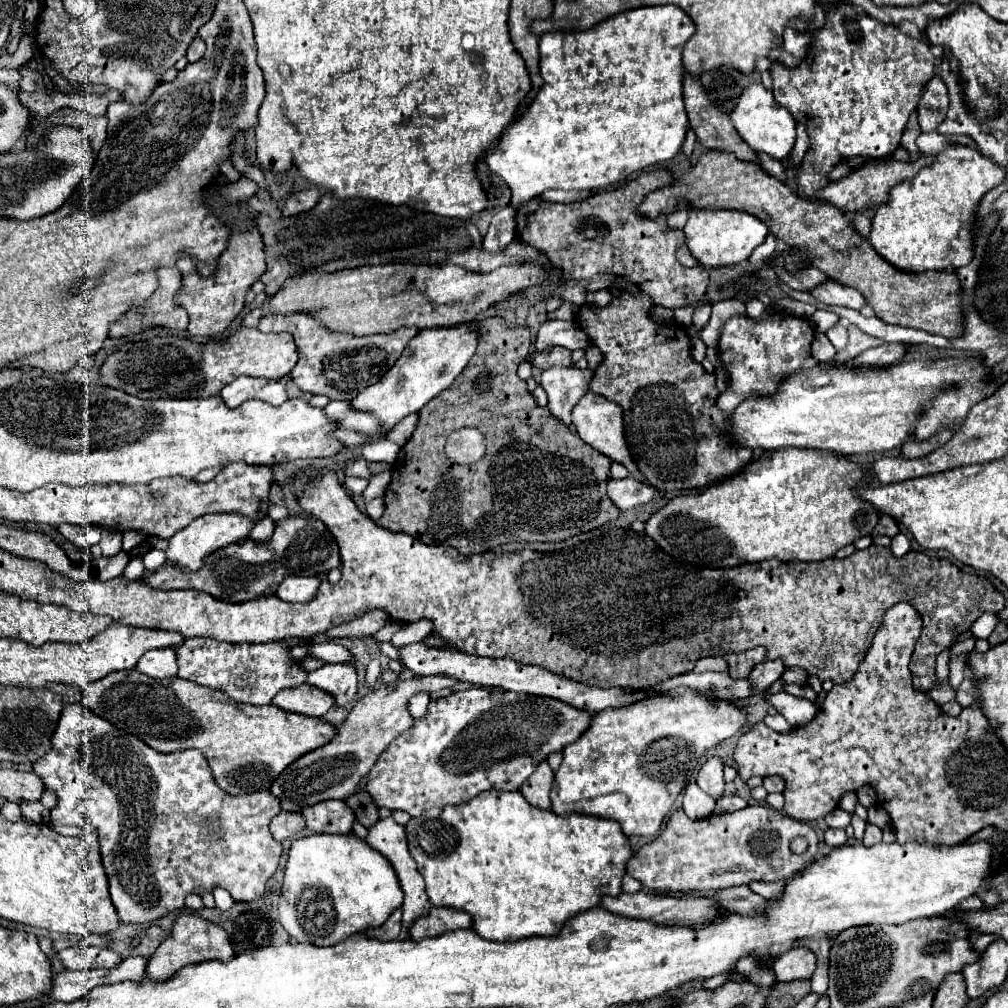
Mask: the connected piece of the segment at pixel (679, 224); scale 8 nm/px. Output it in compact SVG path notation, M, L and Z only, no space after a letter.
M678 208L674 214L668 216L668 228L678 228L682 230L684 224L686 224L686 216L688 216L688 208Z

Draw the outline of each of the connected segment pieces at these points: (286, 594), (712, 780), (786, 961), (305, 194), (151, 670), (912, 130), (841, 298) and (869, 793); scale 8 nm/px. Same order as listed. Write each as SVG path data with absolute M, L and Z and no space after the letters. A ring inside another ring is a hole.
M286 576L278 586L276 596L286 602L308 602L314 598L320 580L316 576Z
M710 758L698 772L696 784L710 794L714 800L718 800L724 794L724 778L722 778L722 762L720 758Z
M796 946L790 952L782 954L774 962L776 980L792 982L792 980L806 980L816 970L816 956L812 950L804 946Z
M308 188L308 190L300 190L296 192L292 198L288 198L282 206L282 214L284 216L296 216L302 212L308 212L310 208L314 208L320 200L322 192L318 188Z
M160 648L160 650L150 650L146 652L138 664L136 664L138 672L148 674L150 678L172 678L178 672L178 664L176 664L176 650L172 648Z
M912 112L912 114L910 114L910 120L908 120L908 124L906 124L904 136L902 136L902 146L904 146L906 150L914 152L918 134L920 134L920 126L918 126L918 114L916 114L916 112Z
M832 280L814 288L810 294L816 300L820 300L824 304L832 304L832 306L846 306L846 308L852 308L852 310L862 310L866 306L866 298L858 290L836 284Z
M866 784L866 786L862 786L856 794L858 794L858 802L860 802L862 806L870 808L870 806L874 806L874 804L876 804L876 792L874 792L874 788L870 788L868 784Z

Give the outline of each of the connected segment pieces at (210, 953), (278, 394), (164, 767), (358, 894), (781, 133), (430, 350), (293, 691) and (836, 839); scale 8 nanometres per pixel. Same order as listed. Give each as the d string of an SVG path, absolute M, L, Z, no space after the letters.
M180 914L180 918L174 924L172 934L158 946L158 950L154 952L154 956L148 962L146 974L150 978L150 982L162 982L162 980L170 980L170 976L174 976L180 968L188 966L188 964L198 964L198 962L206 962L206 960L232 960L234 952L230 946L230 940L226 936L226 932L202 918L192 918L190 914Z
M236 378L226 388L222 388L220 396L230 408L236 408L242 402L252 400L252 398L264 400L272 406L280 406L288 398L284 384L280 384L278 380L268 380L268 378Z
M68 704L60 714L54 738L50 740L52 742L50 752L46 756L42 756L42 760L34 762L32 770L34 770L34 774L41 777L45 790L54 792L56 798L58 798L58 804L50 810L50 822L52 824L68 824L68 826L80 826L80 828L90 824L96 830L96 836L98 836L98 842L100 842L100 858L102 858L102 866L104 866L104 872L106 872L106 878L108 878L110 896L112 896L112 902L116 906L116 912L118 912L122 924L154 922L154 920L158 920L158 918L162 918L162 916L166 916L174 910L182 910L184 908L184 898L188 894L202 896L206 892L212 892L214 888L226 888L236 902L258 900L264 894L266 882L276 872L276 868L280 864L280 856L282 856L282 844L276 842L272 838L270 830L268 830L270 820L280 812L280 800L270 790L254 792L254 794L246 794L246 796L228 796L214 784L208 762L198 750L190 748L190 750L182 750L182 752L162 754L162 752L156 752L154 748L150 748L148 744L144 744L142 740L138 740L136 736L128 736L128 734L124 736L118 730L116 732L114 730L116 728L110 722L106 722L104 718L92 716L90 712L86 712L86 708L82 704Z
M314 834L292 842L280 898L280 924L292 940L314 946L332 946L352 934L382 926L402 906L402 890L390 862L364 840L344 834Z
M750 84L742 96L738 98L738 104L734 108L734 112L730 114L730 120L734 122L738 134L742 136L742 140L754 150L754 152L764 152L776 160L786 160L794 148L794 140L796 140L796 124L794 124L794 116L790 114L788 108L780 106L772 92L766 90L762 84Z
M446 326L446 328L424 328L404 348L398 362L382 376L380 382L362 390L354 400L356 410L372 412L390 430L398 420L424 408L436 394L448 388L456 376L464 370L468 360L474 356L478 346L478 326Z
M302 684L302 686L286 688L286 690L278 692L274 696L272 704L286 710L286 712L322 718L334 706L334 698L326 692L322 692L320 688L314 688L310 684Z
M826 830L826 834L824 834L824 840L826 840L826 844L828 846L842 846L842 844L846 844L846 840L848 840L848 836L846 836L846 832L844 830Z

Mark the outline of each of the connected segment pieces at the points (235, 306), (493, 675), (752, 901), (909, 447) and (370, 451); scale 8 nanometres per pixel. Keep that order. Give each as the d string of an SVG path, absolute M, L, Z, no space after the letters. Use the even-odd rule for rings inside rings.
M252 228L248 232L238 232L238 230L232 232L228 248L220 256L218 270L208 278L202 278L196 272L194 260L190 256L182 256L176 264L176 268L182 272L182 288L180 288L182 296L178 294L176 302L190 316L188 334L190 336L218 336L218 334L226 332L228 326L232 324L232 320L242 312L242 308L246 304L246 292L266 270L262 236L260 236L258 228Z
M422 642L418 644L410 644L400 648L402 654L402 664L412 670L416 676L450 676L454 680L466 680L474 686L482 686L482 688L494 688L500 686L504 690L512 690L512 692L524 692L524 694L534 694L534 696L548 696L548 698L556 698L562 700L574 708L582 708L586 712L600 712L604 708L616 708L616 706L624 706L624 704L632 704L636 700L646 698L646 694L638 692L638 694L628 694L622 688L610 688L610 690L602 690L602 688L590 688L586 684L562 678L558 674L546 672L544 668L538 666L524 666L518 664L514 660L502 658L502 660L494 660L494 658L480 658L480 656L470 656L464 652L452 652L452 650L444 650L444 648L428 648Z
M734 886L734 888L720 888L718 892L714 892L714 902L722 908L730 908L730 910L738 910L740 914L748 914L748 912L758 912L766 906L766 900L758 894L754 894L748 886Z
M946 430L946 432L938 432L936 436L924 440L924 442L914 442L914 440L908 440L904 446L902 446L902 456L904 458L922 458L926 454L930 454L934 448L940 448L942 444L946 444L948 440L952 438L952 432Z
M380 440L380 442L368 444L362 450L362 456L366 460L372 460L372 462L388 462L388 464L394 464L396 458L398 458L398 452L400 452L400 446L398 444L394 444L390 440Z

